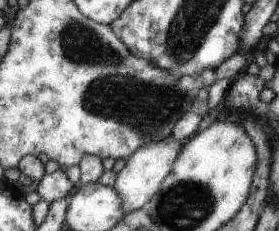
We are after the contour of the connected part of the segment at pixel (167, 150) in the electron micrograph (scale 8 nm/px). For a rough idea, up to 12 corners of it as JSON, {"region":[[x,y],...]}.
{"region":[[169,136],[126,158],[112,187],[124,214],[157,192],[183,142]]}

